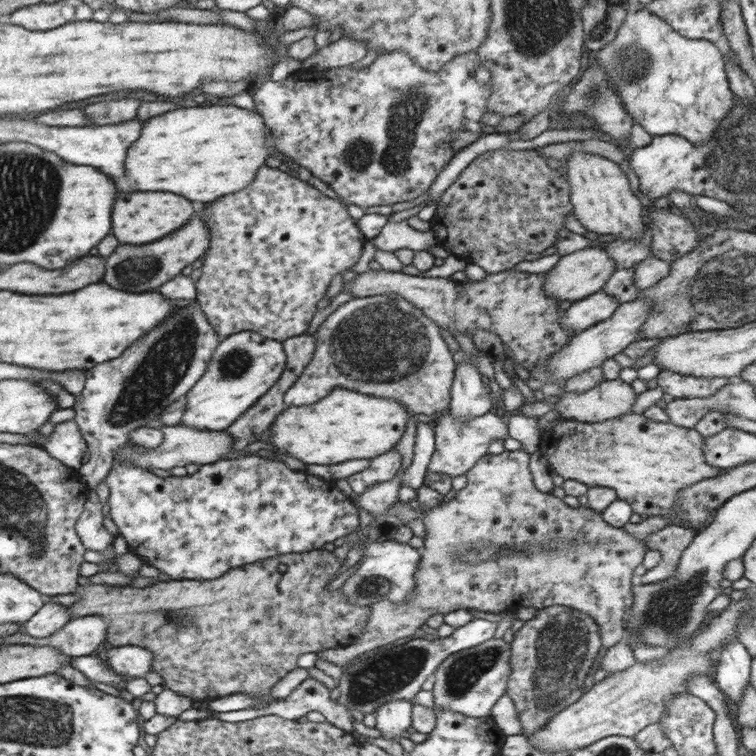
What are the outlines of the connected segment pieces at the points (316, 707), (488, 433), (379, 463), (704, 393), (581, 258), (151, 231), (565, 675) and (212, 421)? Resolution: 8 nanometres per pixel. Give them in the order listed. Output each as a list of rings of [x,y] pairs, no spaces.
[[[310,677],[303,680],[299,686],[296,686],[295,690],[293,690],[287,698],[270,700],[261,706],[245,708],[243,710],[234,710],[233,712],[210,711],[210,717],[230,723],[243,722],[265,715],[275,715],[280,716],[285,720],[296,721],[298,718],[301,718],[301,716],[305,716],[307,712],[312,711],[321,713],[324,716],[325,721],[329,724],[337,725],[337,728],[342,728],[346,731],[353,730],[353,719],[350,717],[349,711],[343,705],[340,705],[336,700],[334,701],[329,698],[329,690],[325,687],[325,685],[323,685],[323,683]]]
[[[447,411],[437,415],[431,425],[434,432],[434,451],[430,456],[426,470],[432,473],[454,476],[465,475],[475,464],[487,455],[490,442],[503,439],[508,434],[506,425],[501,421],[499,413],[481,414],[460,420]]]
[[[395,449],[374,456],[367,468],[347,476],[347,484],[349,484],[353,492],[359,494],[369,485],[391,480],[397,472],[399,462],[401,462],[401,454],[397,453]]]
[[[660,370],[656,376],[657,386],[674,399],[710,398],[722,386],[731,381],[725,377],[696,377]]]
[[[592,244],[584,249],[563,255],[555,265],[545,272],[544,292],[559,301],[576,301],[587,298],[602,290],[608,278],[615,271],[615,261],[601,244]]]
[[[123,192],[113,212],[113,234],[125,244],[147,244],[183,226],[191,214],[191,202],[171,192]]]
[[[552,605],[537,610],[534,617],[530,620],[526,620],[525,623],[521,625],[521,628],[518,628],[514,632],[513,640],[510,642],[511,675],[508,677],[507,694],[512,700],[514,708],[517,712],[517,720],[519,721],[519,726],[521,727],[521,735],[527,736],[528,734],[532,734],[533,732],[540,730],[549,719],[555,716],[558,712],[563,711],[564,708],[567,708],[570,704],[575,703],[576,700],[580,698],[581,692],[583,692],[583,690],[581,690],[581,688],[583,688],[583,680],[585,680],[585,676],[587,676],[587,672],[589,672],[589,666],[591,666],[591,662],[593,662],[593,658],[595,658],[595,654],[597,654],[597,650],[599,650],[599,635],[599,632],[597,632],[597,626],[595,626],[595,621],[592,617],[590,617],[587,613],[562,605]]]
[[[241,331],[225,336],[215,348],[207,370],[183,396],[186,407],[180,424],[202,431],[225,431],[226,428],[257,402],[285,368],[286,356],[280,341],[253,331]]]

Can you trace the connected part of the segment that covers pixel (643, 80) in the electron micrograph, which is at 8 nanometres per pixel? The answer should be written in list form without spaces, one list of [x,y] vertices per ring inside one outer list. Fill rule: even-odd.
[[[643,6],[636,11],[627,11],[613,40],[592,55],[601,71],[608,74],[608,82],[620,94],[629,117],[652,137],[679,135],[692,141],[693,145],[709,143],[738,100],[729,86],[723,57],[712,41],[681,36],[661,17]]]

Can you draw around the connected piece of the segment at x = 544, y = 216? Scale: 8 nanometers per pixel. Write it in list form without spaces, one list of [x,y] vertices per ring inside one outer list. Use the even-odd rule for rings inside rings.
[[[500,149],[478,154],[435,203],[436,211],[429,221],[434,244],[448,253],[482,268],[486,274],[507,271],[522,260],[537,260],[545,248],[554,244],[563,220],[572,214],[568,185],[558,172],[547,166],[547,159],[535,149]]]

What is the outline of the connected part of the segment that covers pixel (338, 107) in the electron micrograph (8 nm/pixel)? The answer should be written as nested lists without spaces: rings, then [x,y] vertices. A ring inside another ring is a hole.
[[[474,51],[465,54],[457,54],[451,63],[443,66],[439,72],[427,72],[412,60],[411,57],[403,52],[388,52],[387,56],[377,56],[371,64],[365,68],[352,68],[350,65],[345,67],[330,68],[323,71],[301,69],[291,77],[280,82],[271,82],[263,80],[257,83],[250,92],[255,109],[260,116],[264,117],[265,125],[269,127],[272,144],[276,150],[297,164],[305,168],[319,181],[325,183],[332,191],[341,198],[342,203],[354,204],[365,211],[373,211],[378,206],[389,206],[395,202],[407,202],[413,200],[423,192],[427,191],[435,182],[436,176],[440,174],[448,160],[456,152],[471,144],[482,135],[483,126],[479,119],[488,107],[489,84],[494,81],[492,75],[489,75],[484,66],[477,60]]]

